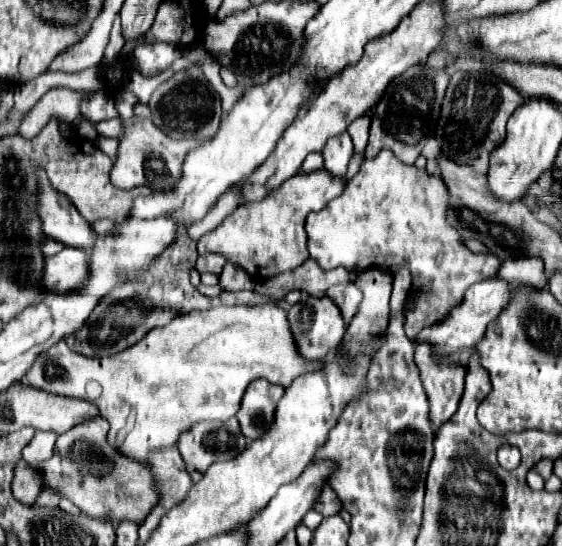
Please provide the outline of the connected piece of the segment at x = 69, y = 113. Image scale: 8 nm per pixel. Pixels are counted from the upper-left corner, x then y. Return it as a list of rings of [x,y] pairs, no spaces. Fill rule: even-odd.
[[[54,88],[51,92],[43,94],[43,100],[39,100],[29,112],[23,114],[21,118],[21,124],[19,124],[19,134],[23,138],[35,138],[35,134],[49,122],[49,120],[67,120],[67,122],[73,122],[77,116],[79,116],[79,102],[83,98],[83,92],[75,92],[75,90],[69,90],[69,88]]]

